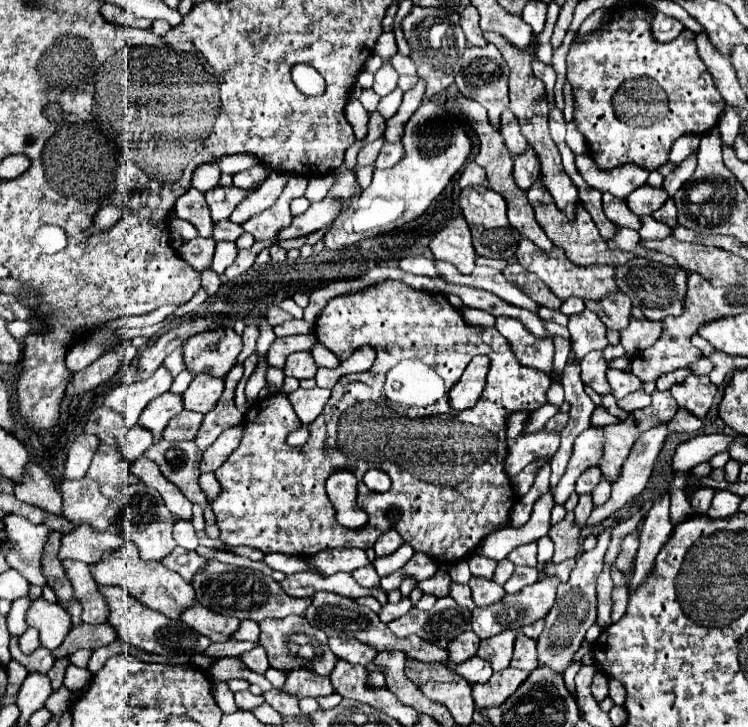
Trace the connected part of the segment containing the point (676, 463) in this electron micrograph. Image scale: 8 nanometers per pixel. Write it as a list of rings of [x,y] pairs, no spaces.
[[[698,434],[676,448],[672,458],[674,470],[692,470],[700,462],[708,462],[714,454],[728,450],[728,442],[732,442],[726,434]]]

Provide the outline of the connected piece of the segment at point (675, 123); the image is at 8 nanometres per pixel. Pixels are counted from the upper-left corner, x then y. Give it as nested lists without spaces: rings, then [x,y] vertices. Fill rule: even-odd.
[[[640,2],[622,4],[622,6],[612,8],[610,20],[604,26],[600,26],[594,32],[590,32],[584,40],[572,42],[572,48],[570,48],[570,54],[568,54],[568,74],[566,74],[566,80],[572,84],[572,94],[574,94],[574,120],[576,120],[578,130],[584,134],[584,138],[588,142],[588,154],[592,156],[592,160],[596,162],[596,166],[600,170],[612,170],[612,168],[616,168],[620,164],[628,164],[630,162],[630,164],[640,164],[640,166],[644,166],[644,168],[648,168],[652,172],[658,166],[662,166],[662,164],[668,162],[670,148],[672,148],[672,144],[680,136],[684,136],[684,134],[704,134],[704,132],[712,130],[718,124],[718,120],[720,120],[720,116],[724,112],[724,104],[726,102],[722,100],[720,92],[716,90],[714,80],[712,80],[708,68],[700,60],[700,54],[698,54],[698,48],[696,48],[696,42],[694,42],[696,34],[690,32],[690,30],[684,30],[684,32],[680,32],[680,36],[676,40],[672,40],[668,44],[662,44],[662,42],[656,42],[654,36],[652,36],[652,20],[654,20],[654,12],[650,8],[646,8],[644,4],[640,4]]]

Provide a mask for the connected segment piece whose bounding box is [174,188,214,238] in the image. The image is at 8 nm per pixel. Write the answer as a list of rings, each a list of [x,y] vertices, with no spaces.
[[[190,188],[186,194],[182,194],[174,206],[176,216],[182,220],[186,220],[200,232],[202,238],[212,238],[212,228],[214,228],[214,220],[210,218],[210,210],[208,204],[204,200],[204,194],[198,192],[196,188]]]

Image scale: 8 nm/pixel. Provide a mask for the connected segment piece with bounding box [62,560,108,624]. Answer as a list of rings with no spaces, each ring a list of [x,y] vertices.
[[[62,560],[64,572],[72,582],[74,596],[82,604],[82,622],[102,624],[108,618],[106,600],[98,592],[98,584],[90,574],[90,566],[76,560]]]

